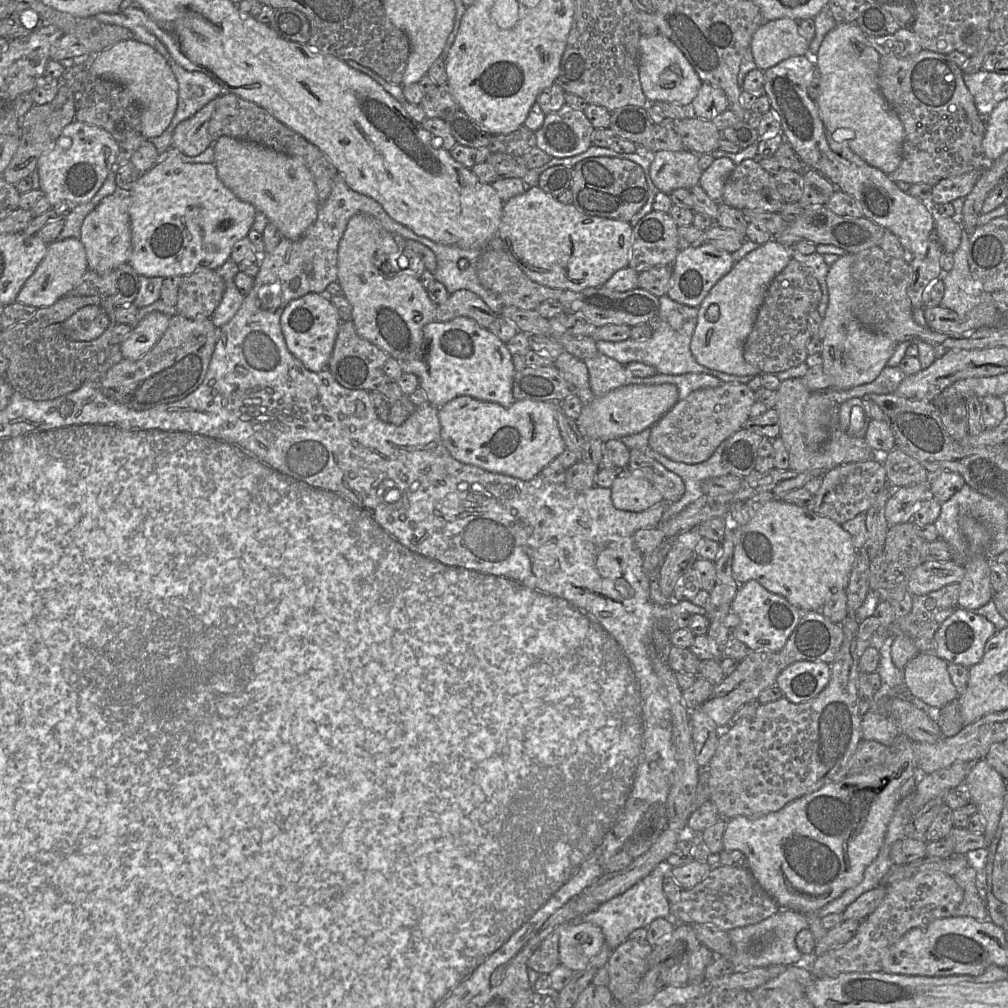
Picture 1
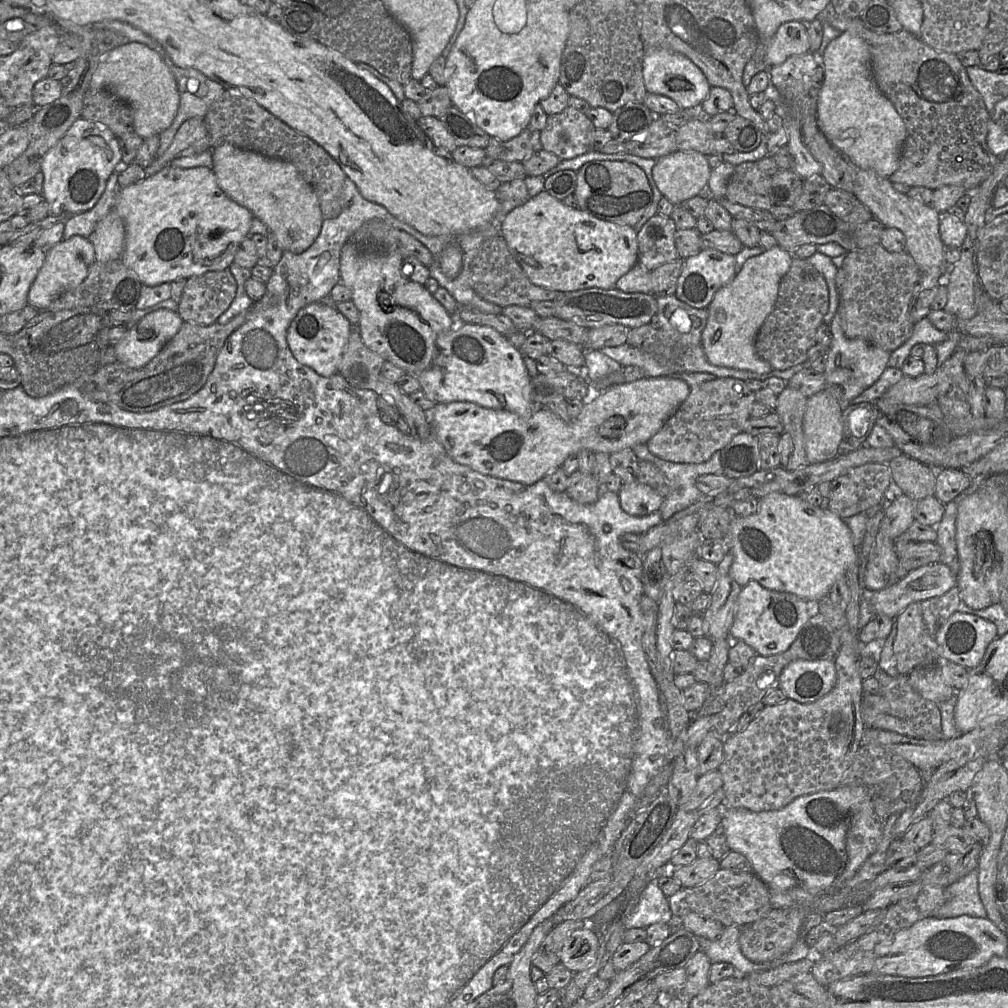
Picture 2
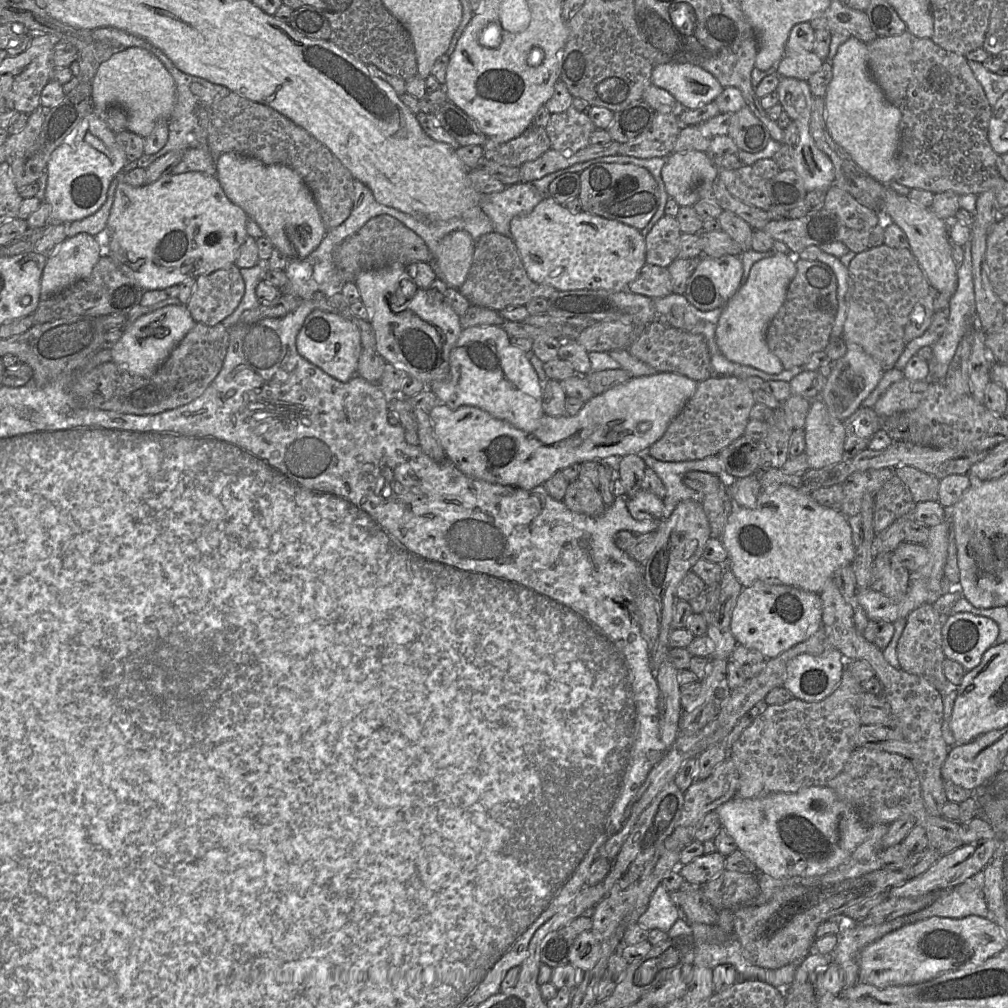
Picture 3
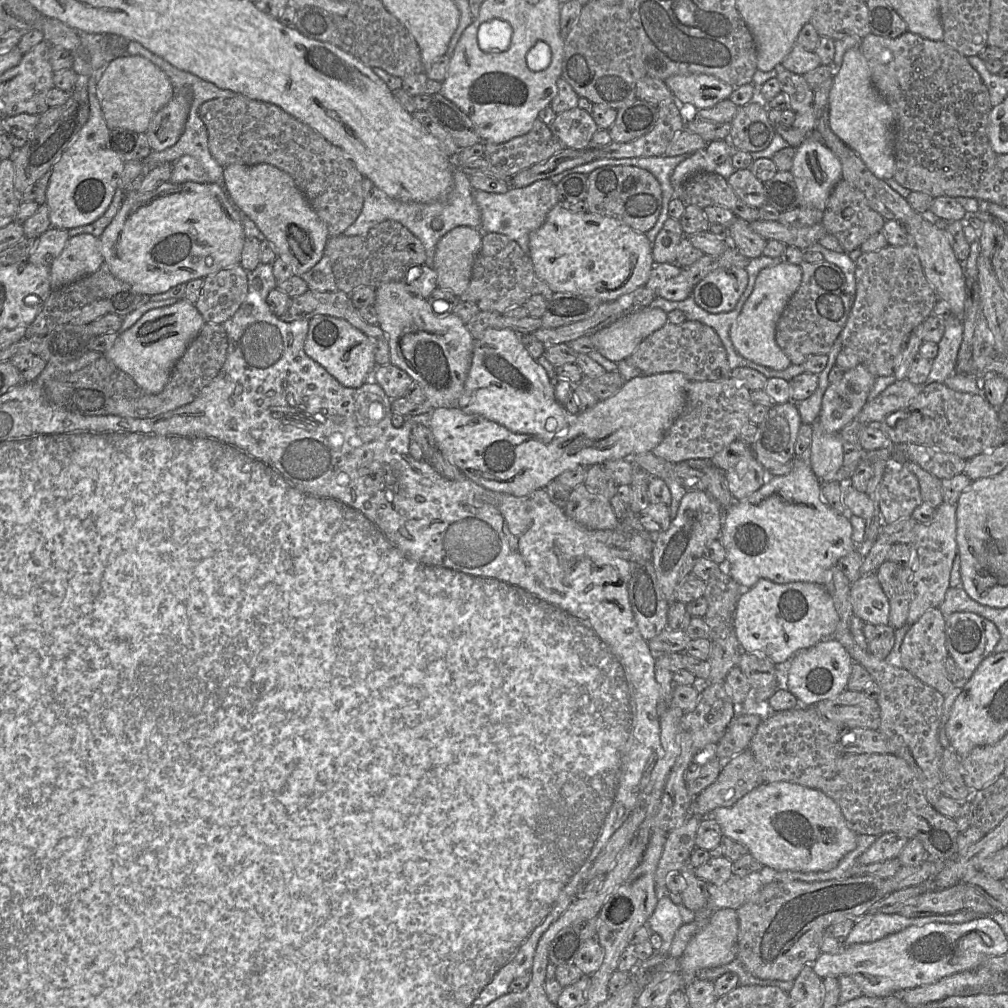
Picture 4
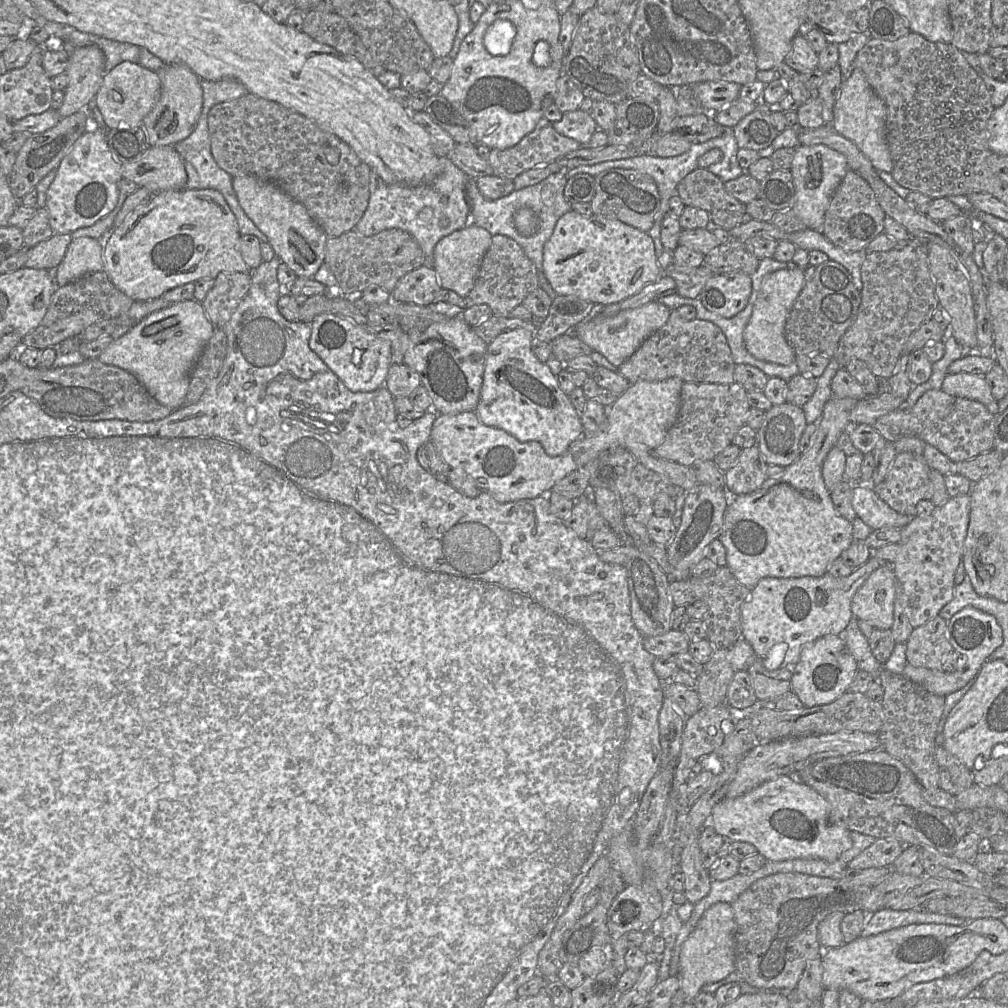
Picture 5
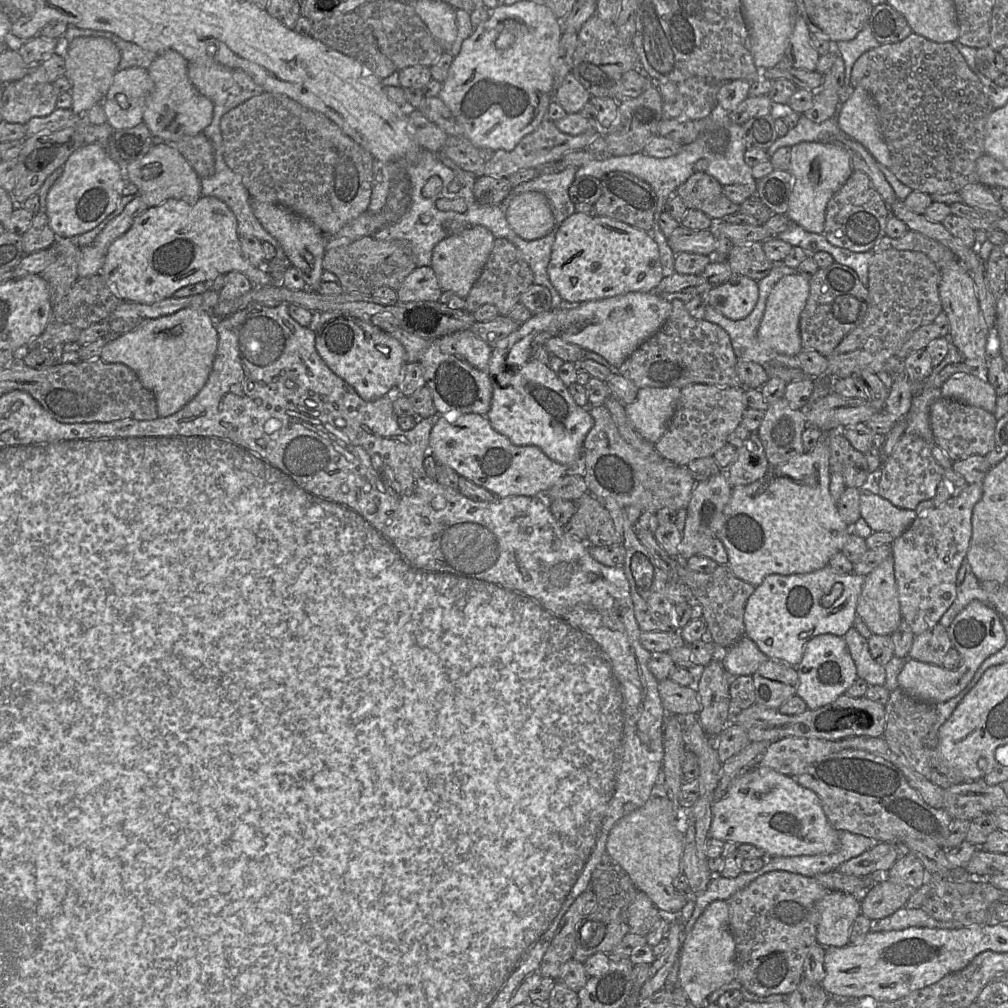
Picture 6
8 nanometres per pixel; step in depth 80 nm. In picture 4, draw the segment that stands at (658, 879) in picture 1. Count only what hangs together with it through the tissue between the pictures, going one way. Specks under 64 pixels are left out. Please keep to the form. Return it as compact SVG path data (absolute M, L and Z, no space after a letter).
M665 894L659 898L646 925L652 933L658 934L663 940L661 949L656 952L669 954L673 938L677 930L683 925L678 906Z

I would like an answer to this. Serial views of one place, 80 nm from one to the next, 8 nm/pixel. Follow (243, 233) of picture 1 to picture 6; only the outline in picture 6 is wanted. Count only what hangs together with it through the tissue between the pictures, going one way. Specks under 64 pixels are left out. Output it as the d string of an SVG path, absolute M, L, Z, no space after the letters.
M203 195L194 204L169 199L161 205L148 207L124 235L111 243L101 269L106 284L117 297L124 302L141 304L171 298L177 290L187 285L204 283L229 272L243 273L254 287L273 285L273 279L265 268L254 267L243 257L234 213L218 198Z

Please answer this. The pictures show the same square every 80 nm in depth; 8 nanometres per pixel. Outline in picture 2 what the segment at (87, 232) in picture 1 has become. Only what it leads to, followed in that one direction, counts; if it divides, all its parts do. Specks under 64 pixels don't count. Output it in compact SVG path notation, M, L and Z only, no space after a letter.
M113 209L96 224L88 239L94 246L95 261L120 259L124 251L124 221Z

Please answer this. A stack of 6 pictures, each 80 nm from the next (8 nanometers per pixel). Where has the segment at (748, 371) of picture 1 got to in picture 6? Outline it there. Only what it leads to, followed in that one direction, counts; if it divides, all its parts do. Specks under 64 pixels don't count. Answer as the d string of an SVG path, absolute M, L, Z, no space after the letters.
M792 274L782 277L770 292L757 332L759 344L777 353L797 356L803 349L800 336L800 316L810 292L810 275Z

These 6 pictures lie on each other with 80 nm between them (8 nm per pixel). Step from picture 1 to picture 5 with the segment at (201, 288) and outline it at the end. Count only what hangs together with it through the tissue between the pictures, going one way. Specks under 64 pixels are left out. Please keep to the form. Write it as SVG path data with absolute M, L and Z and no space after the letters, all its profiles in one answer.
M220 272L202 306L216 326L221 327L232 316L247 295L251 285L250 273Z

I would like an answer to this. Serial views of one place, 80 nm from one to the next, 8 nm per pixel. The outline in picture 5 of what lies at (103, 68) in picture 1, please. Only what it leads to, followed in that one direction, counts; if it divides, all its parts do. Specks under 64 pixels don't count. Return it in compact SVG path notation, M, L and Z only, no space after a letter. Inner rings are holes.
M124 61L108 71L94 98L94 104L109 129L127 130L143 124L144 117L155 106L161 92L161 80L157 72L139 63ZM113 92L122 95L122 101L113 99Z

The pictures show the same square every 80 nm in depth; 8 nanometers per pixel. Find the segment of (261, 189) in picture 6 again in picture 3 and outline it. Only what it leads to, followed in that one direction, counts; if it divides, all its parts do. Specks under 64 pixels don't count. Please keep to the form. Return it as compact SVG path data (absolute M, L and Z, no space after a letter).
M230 92L211 105L196 105L200 125L207 129L214 161L223 153L252 157L268 165L285 165L300 175L311 190L326 232L342 224L353 208L352 173L321 142L276 110Z

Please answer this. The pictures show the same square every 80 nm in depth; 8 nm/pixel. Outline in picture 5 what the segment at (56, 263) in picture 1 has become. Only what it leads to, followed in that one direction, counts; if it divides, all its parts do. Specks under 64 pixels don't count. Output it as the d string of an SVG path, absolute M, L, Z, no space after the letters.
M91 237L72 239L65 256L54 271L58 287L104 269L103 241Z

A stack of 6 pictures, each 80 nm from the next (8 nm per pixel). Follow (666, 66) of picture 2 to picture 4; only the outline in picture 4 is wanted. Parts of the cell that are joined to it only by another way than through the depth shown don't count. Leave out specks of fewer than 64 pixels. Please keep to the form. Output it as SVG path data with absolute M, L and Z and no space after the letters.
M706 74L674 75L668 77L665 84L674 97L698 110L729 99L733 90L738 88Z

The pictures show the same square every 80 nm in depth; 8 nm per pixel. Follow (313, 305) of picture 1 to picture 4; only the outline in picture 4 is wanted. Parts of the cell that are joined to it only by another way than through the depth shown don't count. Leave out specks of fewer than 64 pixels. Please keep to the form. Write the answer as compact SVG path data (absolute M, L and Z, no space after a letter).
M316 315L309 320L304 343L305 353L345 387L358 388L372 378L378 366L375 361L375 350L373 340L345 319Z

